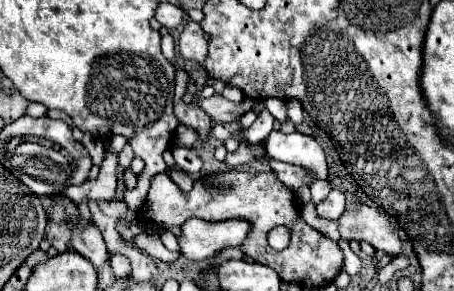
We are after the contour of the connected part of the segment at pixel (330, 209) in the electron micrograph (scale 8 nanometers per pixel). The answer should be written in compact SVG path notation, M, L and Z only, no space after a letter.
M332 190L326 200L316 204L316 212L322 218L338 220L342 216L342 212L344 212L344 194L340 190Z

